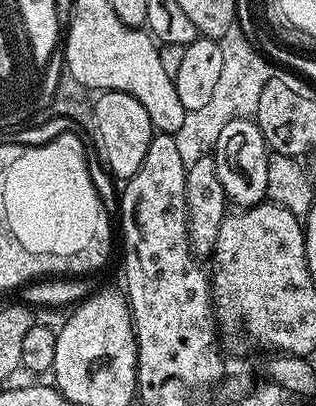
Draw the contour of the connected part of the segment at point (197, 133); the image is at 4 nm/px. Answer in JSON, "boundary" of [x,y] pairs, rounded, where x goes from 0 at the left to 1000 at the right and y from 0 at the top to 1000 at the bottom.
{"boundary":[[[756,57],[731,62],[725,76],[712,76],[712,86],[690,94],[690,106],[699,116],[699,138],[712,148],[699,155],[699,185],[687,192],[687,217],[674,222],[674,234],[665,239],[661,254],[649,254],[649,264],[595,268],[585,303],[573,303],[573,323],[554,328],[560,365],[573,392],[592,409],[623,401],[623,392],[658,384],[677,369],[699,318],[728,296],[744,296],[753,288],[804,291],[813,254],[826,254],[826,224],[839,224],[839,204],[851,204],[864,177],[864,163],[854,160],[861,153],[823,128],[807,101],[788,89],[785,74]]]}

